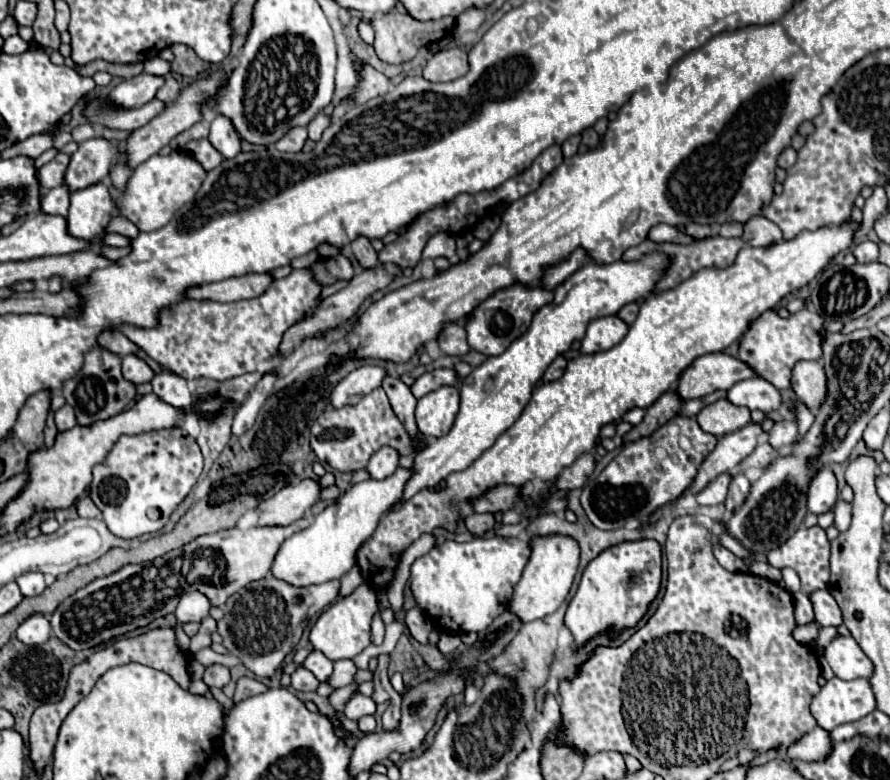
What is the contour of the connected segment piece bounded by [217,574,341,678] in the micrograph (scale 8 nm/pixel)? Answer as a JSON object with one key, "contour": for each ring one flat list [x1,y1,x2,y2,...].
{"contour":[[267,574,261,580,249,582,245,588,227,598,223,618,217,622,217,632,229,654,237,656,241,664,255,676,271,678,285,656,297,646,309,618,319,614,339,594,339,580,329,580,317,586,295,588,283,580]]}

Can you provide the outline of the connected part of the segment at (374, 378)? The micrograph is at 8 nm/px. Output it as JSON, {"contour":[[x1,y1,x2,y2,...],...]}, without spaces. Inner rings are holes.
{"contour":[[365,364,365,366,355,368,331,392,331,406,333,408,341,408,341,406,357,404,365,394,369,394,371,390,379,388,385,376,387,376,387,370,383,366]]}

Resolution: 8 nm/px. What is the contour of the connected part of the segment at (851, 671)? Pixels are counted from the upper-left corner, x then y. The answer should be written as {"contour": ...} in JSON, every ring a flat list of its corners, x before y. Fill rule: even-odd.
{"contour":[[839,636,825,648,825,660,835,672,835,676,843,680,869,678,873,676,873,662,863,654,859,644,853,638]]}

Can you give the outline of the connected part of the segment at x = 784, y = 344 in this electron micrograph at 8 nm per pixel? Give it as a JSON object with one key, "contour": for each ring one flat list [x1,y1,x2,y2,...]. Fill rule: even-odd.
{"contour":[[773,310,761,314,753,326,743,334,739,344,739,358,753,366,761,378,773,384,779,390,789,388,791,368,799,360,819,360,821,358,821,340,819,330,823,330,823,318,811,310,801,310,799,316,781,318]]}

